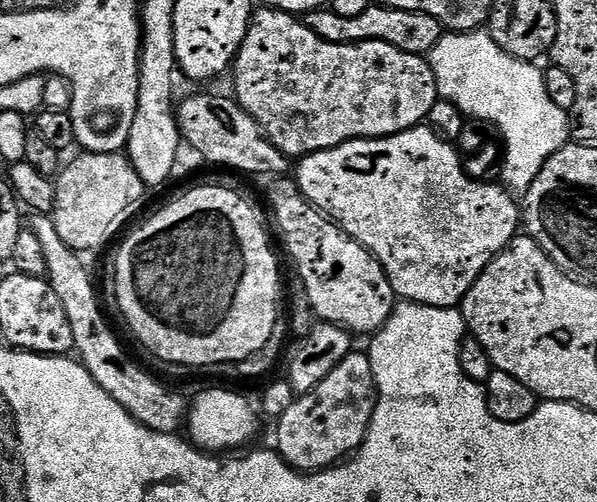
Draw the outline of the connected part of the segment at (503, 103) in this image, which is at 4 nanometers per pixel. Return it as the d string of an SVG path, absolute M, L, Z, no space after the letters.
M487 31L453 32L441 35L440 41L432 48L430 63L436 79L436 90L441 100L449 100L465 117L482 120L492 125L504 139L504 180L513 193L523 194L538 178L538 170L546 166L548 159L558 150L562 150L570 140L569 113L558 110L550 94L546 94L546 82L541 69L531 60L516 60L494 42Z

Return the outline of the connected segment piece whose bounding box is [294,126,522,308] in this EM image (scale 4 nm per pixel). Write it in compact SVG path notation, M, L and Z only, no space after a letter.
M417 126L407 128L404 132L399 132L393 136L380 136L376 140L348 140L333 148L327 148L321 152L312 152L309 156L301 156L297 163L300 165L296 168L294 179L296 185L300 187L300 193L319 212L323 212L348 237L357 240L366 251L371 252L372 257L384 268L384 273L388 275L392 289L401 301L438 306L439 308L454 308L463 301L464 296L470 290L470 286L474 286L474 282L479 278L485 266L518 235L522 228L522 208L517 197L507 187L501 186L499 183L497 183L498 185L483 184L480 180L471 180L464 173L463 162L465 163L461 153L449 141L443 140L437 132L433 132L427 126Z

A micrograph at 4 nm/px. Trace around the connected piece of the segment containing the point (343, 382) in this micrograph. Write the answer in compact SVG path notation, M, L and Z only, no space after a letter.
M353 350L276 421L275 451L295 472L324 472L360 449L376 409L376 379L367 351Z

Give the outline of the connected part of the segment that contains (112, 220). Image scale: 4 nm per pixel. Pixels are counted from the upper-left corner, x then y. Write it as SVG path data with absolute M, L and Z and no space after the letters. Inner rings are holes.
M123 151L80 154L77 160L69 164L67 161L61 167L54 183L56 193L50 213L54 230L58 230L66 246L81 254L96 252L106 247L112 239L115 241L139 214L146 192L138 170L134 170Z

